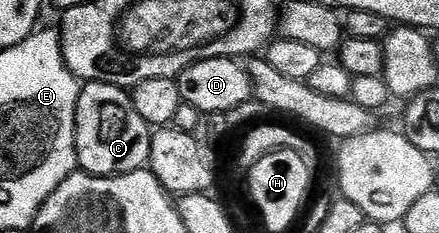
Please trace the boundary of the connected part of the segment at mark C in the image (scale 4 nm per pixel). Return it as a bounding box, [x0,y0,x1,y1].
[75,82,153,175]

